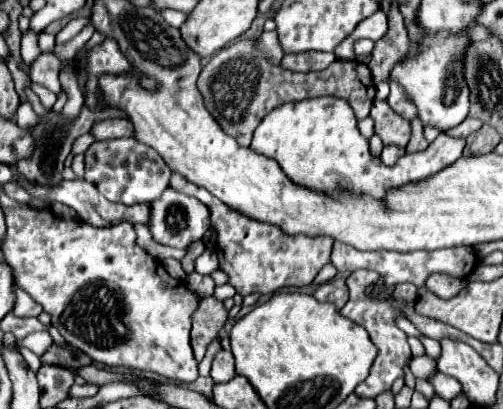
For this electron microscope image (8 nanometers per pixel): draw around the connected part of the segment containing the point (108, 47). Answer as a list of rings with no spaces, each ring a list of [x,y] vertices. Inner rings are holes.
[[[104,40],[100,46],[92,48],[88,52],[88,82],[86,82],[86,104],[92,110],[100,110],[100,102],[96,98],[96,88],[98,88],[98,76],[100,74],[124,74],[132,70],[130,62],[122,56],[114,40]]]

